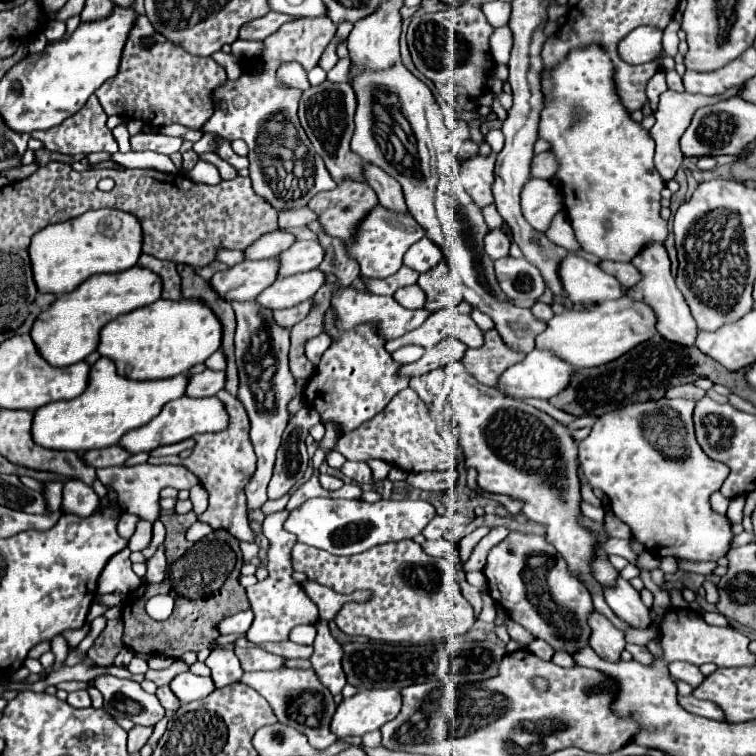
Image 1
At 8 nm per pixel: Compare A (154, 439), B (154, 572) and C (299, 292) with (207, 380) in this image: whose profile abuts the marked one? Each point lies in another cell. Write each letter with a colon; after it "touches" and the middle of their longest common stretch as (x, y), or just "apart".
A: touches (200, 397)
B: apart
C: apart

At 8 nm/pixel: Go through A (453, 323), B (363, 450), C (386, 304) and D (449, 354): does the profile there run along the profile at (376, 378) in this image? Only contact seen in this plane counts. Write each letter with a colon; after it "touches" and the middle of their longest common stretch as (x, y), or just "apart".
A: touches (386, 348)
B: touches (377, 414)
C: touches (357, 324)
D: touches (403, 374)

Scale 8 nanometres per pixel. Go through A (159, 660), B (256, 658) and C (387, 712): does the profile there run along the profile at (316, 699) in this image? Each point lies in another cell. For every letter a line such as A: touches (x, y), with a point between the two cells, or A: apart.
A: apart
B: touches (265, 670)
C: touches (331, 722)

